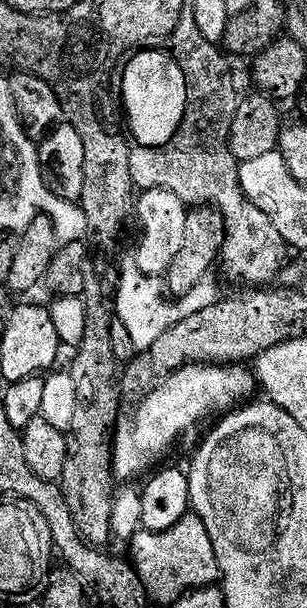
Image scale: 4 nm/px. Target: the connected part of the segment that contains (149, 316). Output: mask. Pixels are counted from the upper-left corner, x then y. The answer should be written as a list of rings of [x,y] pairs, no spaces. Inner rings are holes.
[[[126,262],[122,268],[122,277],[118,280],[118,292],[114,296],[114,311],[120,328],[126,331],[126,336],[135,344],[135,349],[141,350],[152,346],[160,334],[172,330],[176,322],[184,322],[188,314],[196,314],[196,310],[204,310],[212,306],[220,298],[218,288],[213,279],[207,278],[192,290],[192,294],[175,299],[171,302],[164,291],[164,284],[157,276],[145,276],[133,262]],[[174,303],[174,304],[169,304]]]

